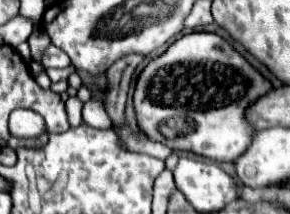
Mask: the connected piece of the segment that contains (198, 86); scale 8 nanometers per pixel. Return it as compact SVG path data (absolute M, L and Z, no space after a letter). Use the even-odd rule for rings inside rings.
M191 32L177 38L161 56L151 60L141 70L133 92L133 108L139 130L149 136L149 140L161 142L173 150L205 156L215 162L233 162L247 150L253 134L245 122L245 106L249 106L253 98L267 94L269 88L271 84L221 36L209 32Z

